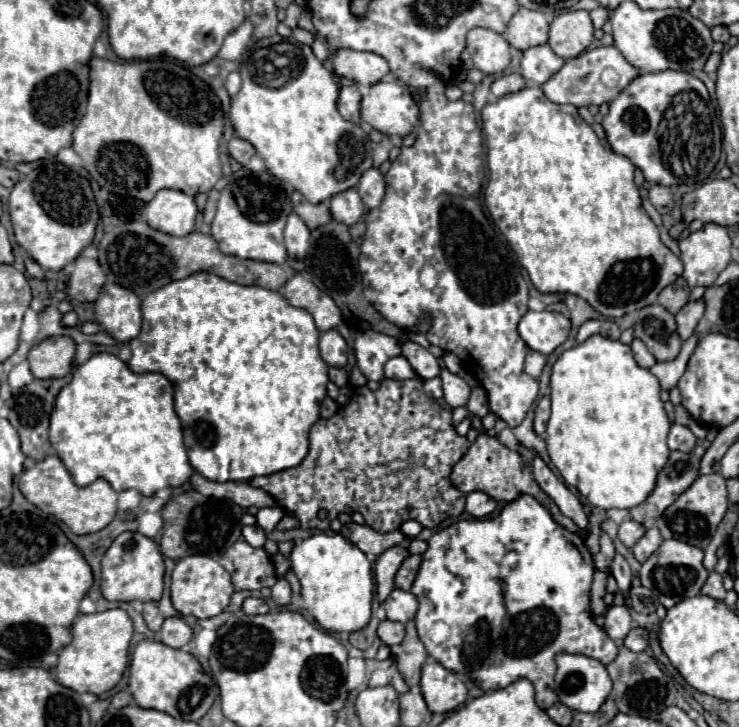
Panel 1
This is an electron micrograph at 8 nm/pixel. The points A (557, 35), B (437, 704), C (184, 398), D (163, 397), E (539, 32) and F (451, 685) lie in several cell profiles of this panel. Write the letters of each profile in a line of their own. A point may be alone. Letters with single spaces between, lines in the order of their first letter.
A
B F
C
D
E

